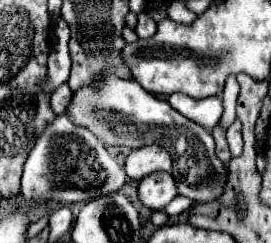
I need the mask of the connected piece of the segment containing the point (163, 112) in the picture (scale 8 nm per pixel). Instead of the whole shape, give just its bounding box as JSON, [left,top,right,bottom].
[66,76,228,204]

